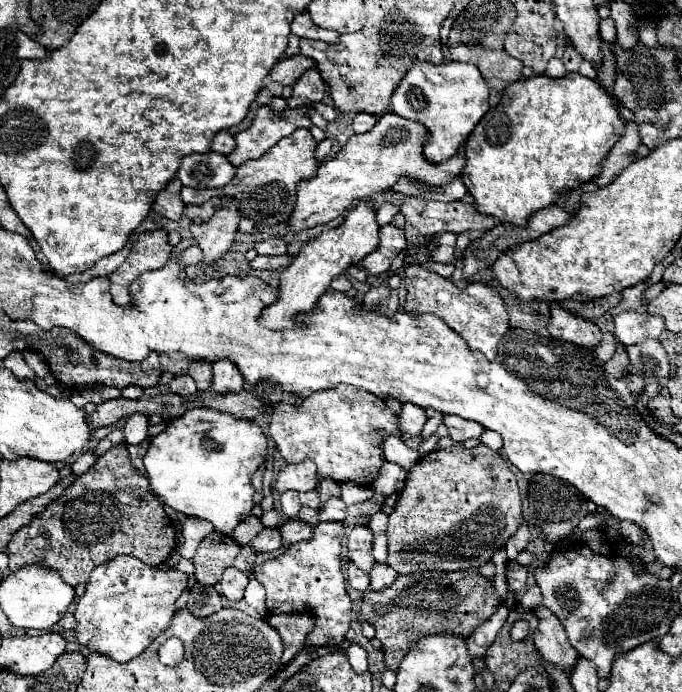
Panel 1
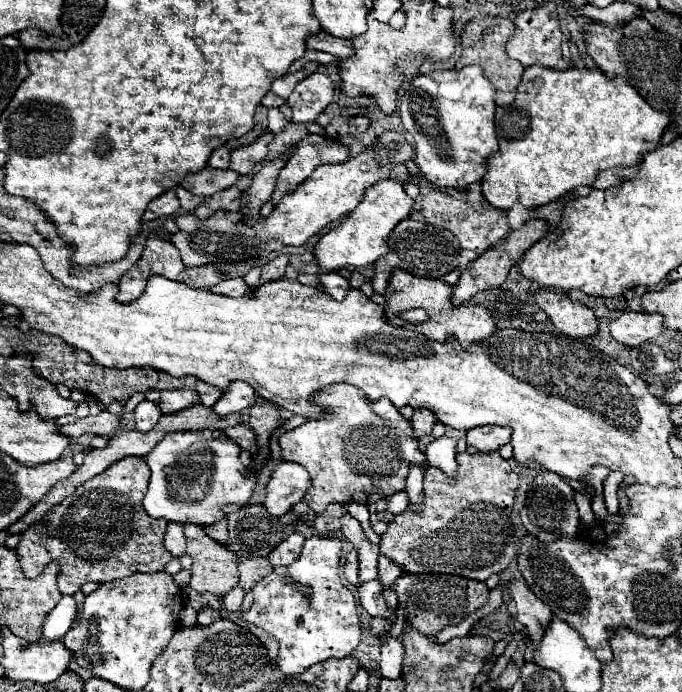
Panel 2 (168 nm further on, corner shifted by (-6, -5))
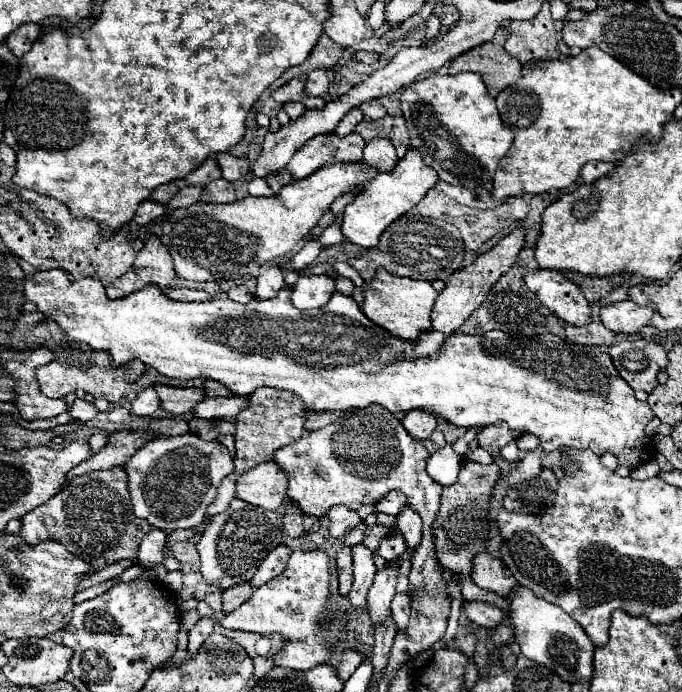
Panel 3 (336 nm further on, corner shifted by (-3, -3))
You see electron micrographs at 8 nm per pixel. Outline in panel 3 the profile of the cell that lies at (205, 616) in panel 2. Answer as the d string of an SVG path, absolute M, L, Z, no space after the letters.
M200 619L200 621L192 627L192 631L190 631L190 635L188 635L188 653L196 655L198 649L204 645L204 641L208 639L208 635L210 635L212 631L214 631L214 621L212 621L212 619Z

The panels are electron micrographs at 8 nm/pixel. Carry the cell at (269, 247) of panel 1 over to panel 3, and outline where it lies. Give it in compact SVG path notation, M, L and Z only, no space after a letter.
M266 267L258 275L256 297L260 297L260 299L272 299L272 297L276 297L276 293L282 287L284 287L284 273L280 271L280 267Z

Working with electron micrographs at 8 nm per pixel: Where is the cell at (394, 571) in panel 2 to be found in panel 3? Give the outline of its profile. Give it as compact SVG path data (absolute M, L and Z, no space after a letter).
M392 529L392 533L388 537L384 537L384 541L380 541L378 553L386 559L386 561L394 561L394 559L402 559L406 551L404 545L404 537L400 537L400 529Z

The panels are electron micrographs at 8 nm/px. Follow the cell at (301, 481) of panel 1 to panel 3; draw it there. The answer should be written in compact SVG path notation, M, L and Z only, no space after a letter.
M274 461L252 467L236 481L238 499L268 511L276 511L282 505L284 495L286 495L286 475Z

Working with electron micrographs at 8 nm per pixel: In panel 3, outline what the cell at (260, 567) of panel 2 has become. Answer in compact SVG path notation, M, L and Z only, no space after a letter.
M244 583L244 585L238 585L238 587L228 589L226 593L222 593L222 611L224 611L224 613L232 613L232 611L234 611L236 607L240 607L252 593L254 593L254 589L250 587L250 583Z

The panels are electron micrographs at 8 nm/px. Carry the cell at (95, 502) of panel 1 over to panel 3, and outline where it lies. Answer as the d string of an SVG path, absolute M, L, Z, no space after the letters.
M122 467L74 477L60 493L56 493L56 497L52 497L52 501L22 517L22 539L30 545L46 539L62 541L68 551L84 559L92 569L104 569L120 559L136 559L138 545L152 527L132 513L126 481L128 477Z

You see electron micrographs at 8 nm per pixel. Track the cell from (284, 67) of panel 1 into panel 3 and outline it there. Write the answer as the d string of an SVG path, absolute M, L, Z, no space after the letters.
M292 79L288 81L286 85L282 85L280 89L276 89L272 93L272 97L278 101L278 103L290 103L290 101L304 101L304 79Z

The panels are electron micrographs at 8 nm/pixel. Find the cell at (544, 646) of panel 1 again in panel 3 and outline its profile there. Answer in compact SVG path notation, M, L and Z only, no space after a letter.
M478 553L472 559L470 577L480 589L494 591L498 595L508 595L518 585L518 581L512 577L506 565L498 557L492 557L490 553Z

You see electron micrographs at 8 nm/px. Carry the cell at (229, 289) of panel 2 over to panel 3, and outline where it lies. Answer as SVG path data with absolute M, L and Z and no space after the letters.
M166 287L162 291L168 299L174 301L208 301L210 295L206 291L198 291L198 289L180 289L180 287Z

